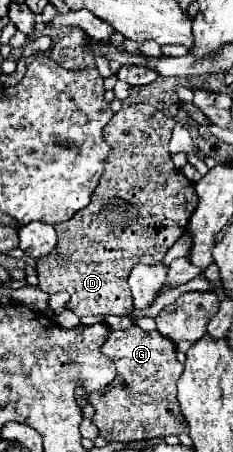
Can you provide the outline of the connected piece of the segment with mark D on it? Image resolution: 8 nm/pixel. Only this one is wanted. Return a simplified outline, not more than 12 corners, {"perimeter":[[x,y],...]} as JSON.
{"perimeter":[[149,104],[105,126],[91,204],[55,226],[39,288],[77,316],[127,316],[135,264],[187,230],[175,120]]}

